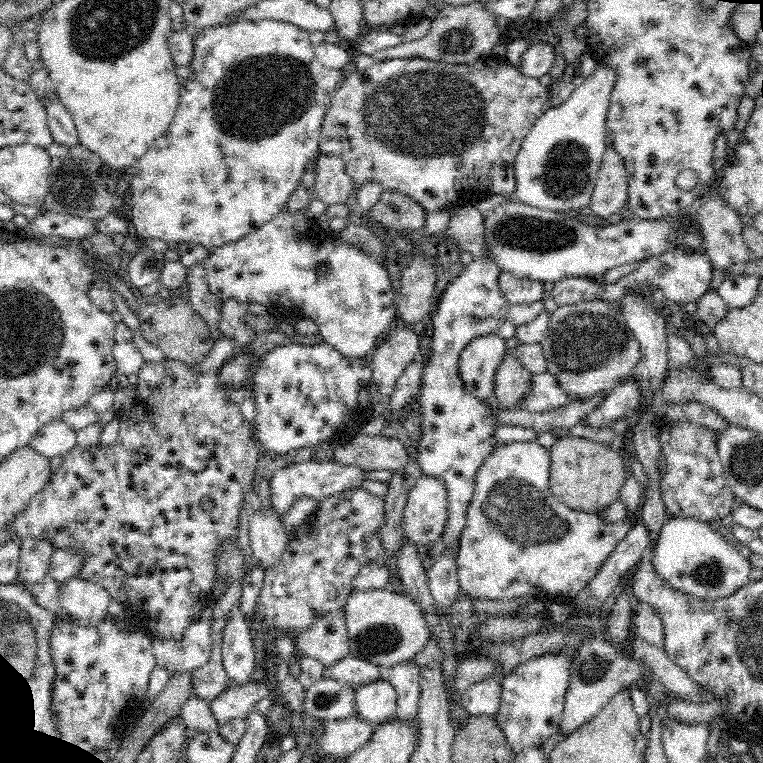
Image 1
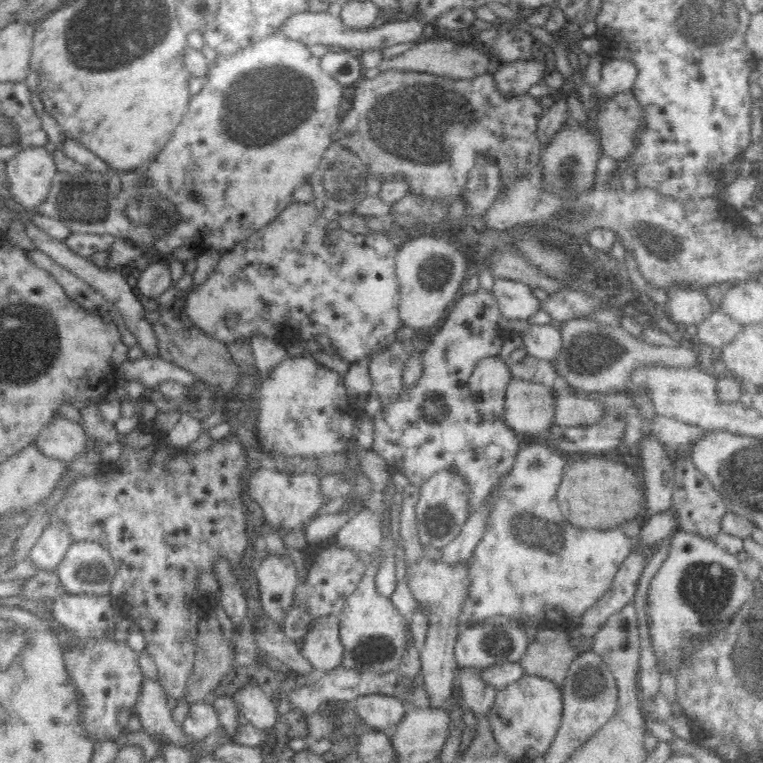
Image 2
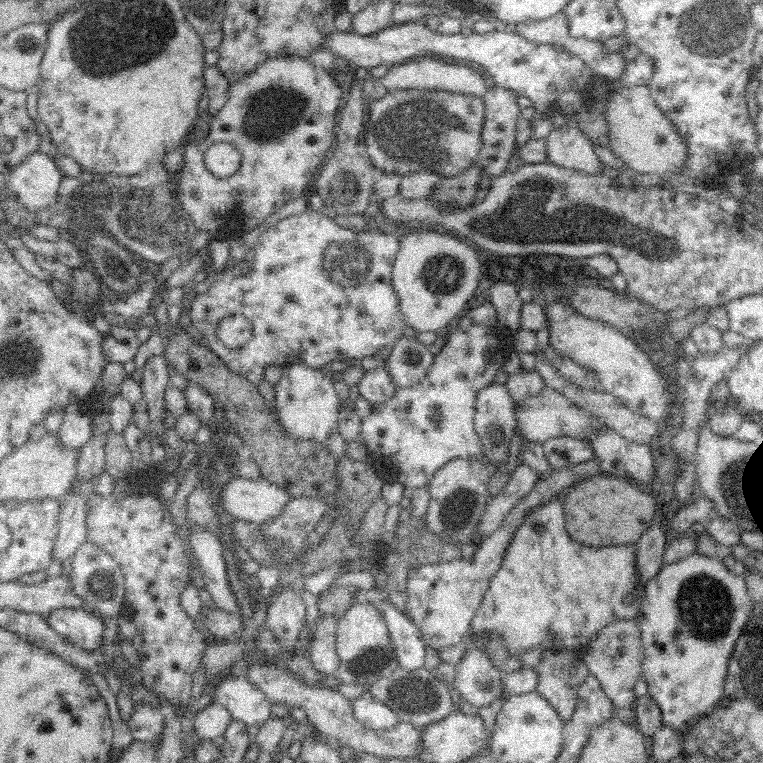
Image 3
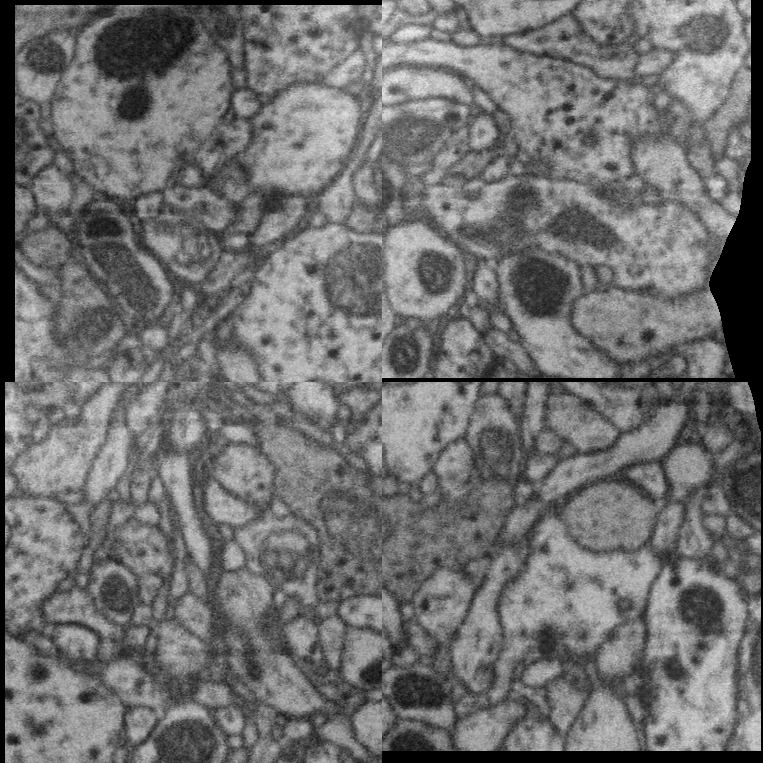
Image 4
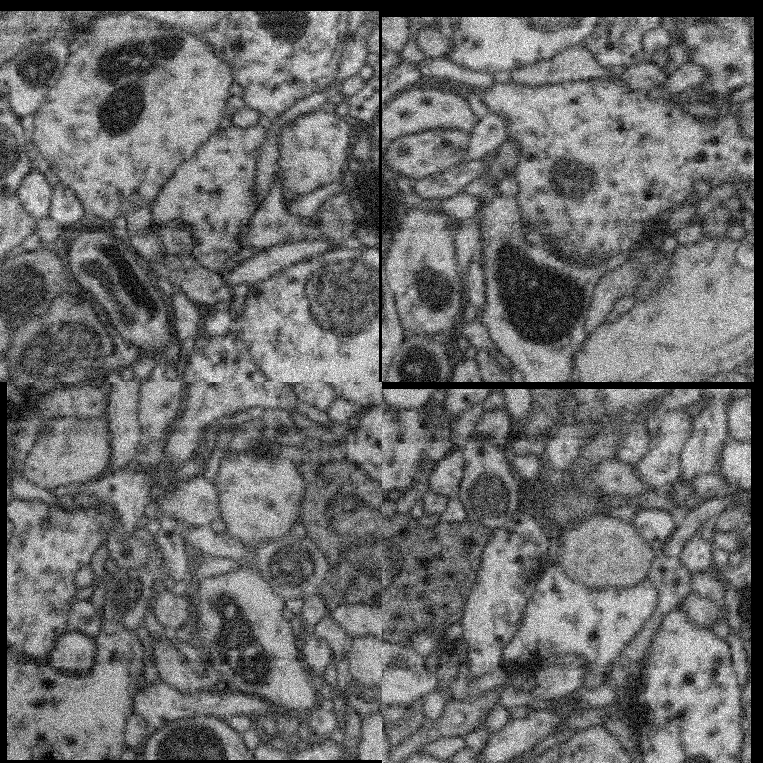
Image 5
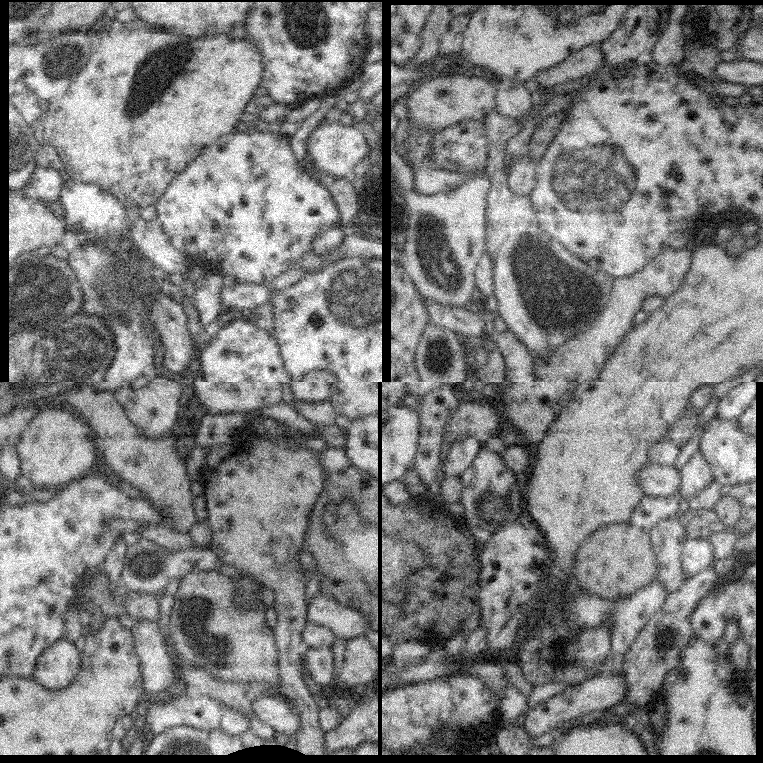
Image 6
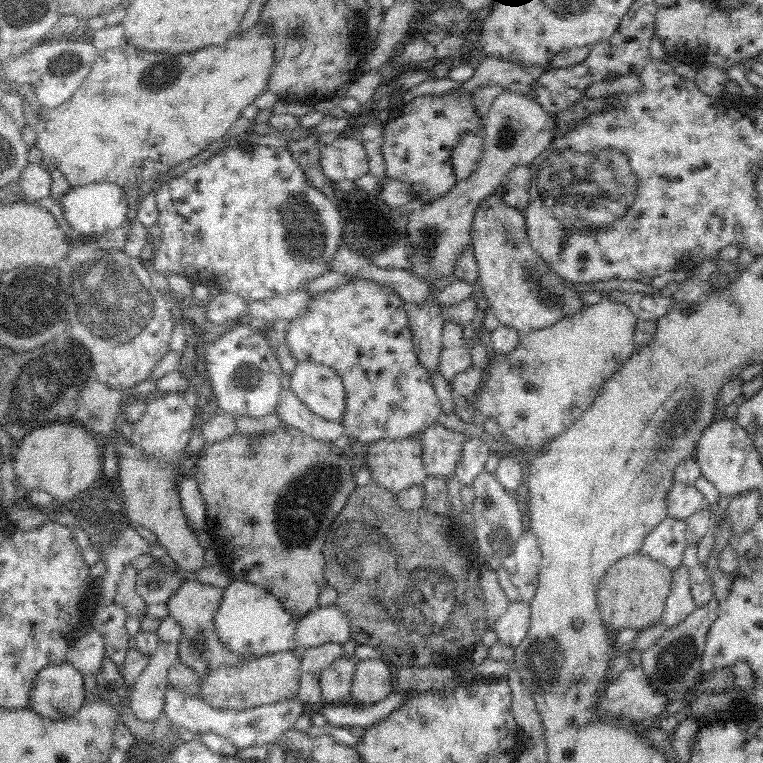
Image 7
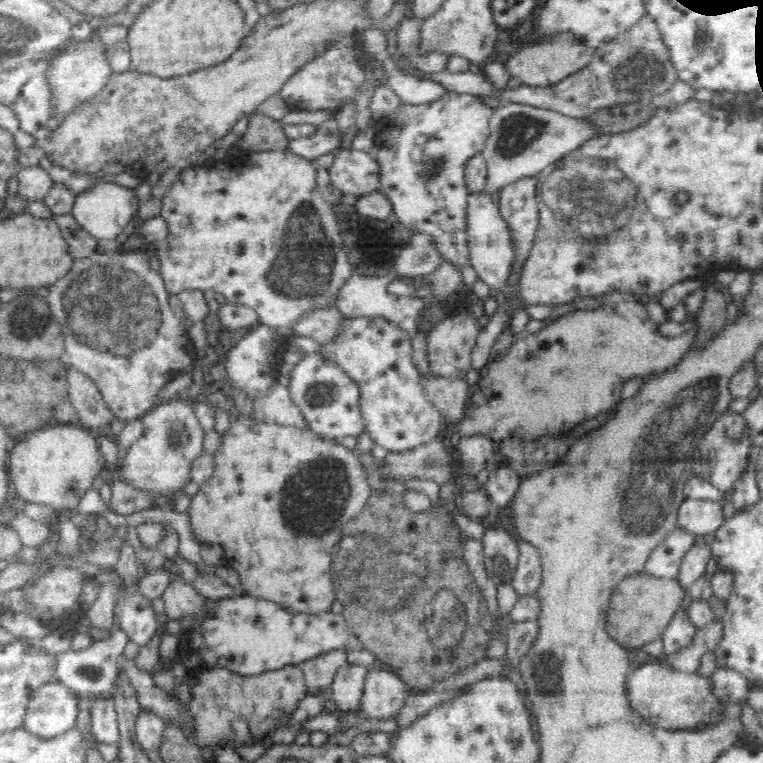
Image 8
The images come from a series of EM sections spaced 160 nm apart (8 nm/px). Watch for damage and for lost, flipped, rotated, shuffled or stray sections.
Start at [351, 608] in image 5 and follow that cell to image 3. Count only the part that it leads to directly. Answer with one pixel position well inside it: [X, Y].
[404, 634]

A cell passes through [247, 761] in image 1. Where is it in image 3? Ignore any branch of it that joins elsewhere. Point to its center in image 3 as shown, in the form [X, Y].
[244, 701]

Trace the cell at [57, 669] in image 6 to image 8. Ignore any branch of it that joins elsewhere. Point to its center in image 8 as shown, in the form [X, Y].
[53, 710]

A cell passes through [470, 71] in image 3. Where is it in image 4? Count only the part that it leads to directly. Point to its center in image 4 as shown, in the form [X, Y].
[393, 87]

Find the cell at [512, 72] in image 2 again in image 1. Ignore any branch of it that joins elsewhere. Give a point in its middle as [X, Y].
[537, 62]

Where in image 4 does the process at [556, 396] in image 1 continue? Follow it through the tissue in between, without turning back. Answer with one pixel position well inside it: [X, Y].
[649, 475]

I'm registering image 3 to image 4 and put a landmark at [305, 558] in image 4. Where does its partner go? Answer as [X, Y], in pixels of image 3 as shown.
[300, 558]

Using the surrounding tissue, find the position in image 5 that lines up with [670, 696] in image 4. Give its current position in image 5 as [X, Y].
[661, 715]

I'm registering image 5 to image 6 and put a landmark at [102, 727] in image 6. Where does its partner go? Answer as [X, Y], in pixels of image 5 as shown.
[113, 733]

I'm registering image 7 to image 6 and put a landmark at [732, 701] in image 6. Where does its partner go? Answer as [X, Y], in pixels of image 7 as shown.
[740, 710]

